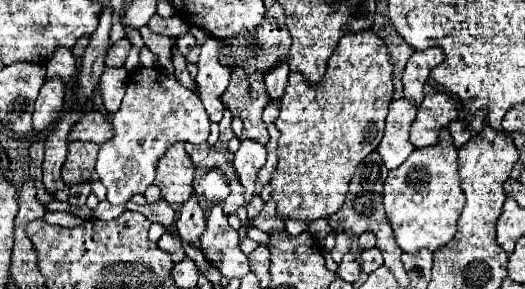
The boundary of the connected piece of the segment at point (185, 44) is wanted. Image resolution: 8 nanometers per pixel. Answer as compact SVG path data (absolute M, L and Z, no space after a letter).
M188 32L188 34L182 34L180 38L176 38L176 42L174 42L176 46L178 46L178 50L180 50L180 54L182 56L188 56L188 52L196 46L196 38Z

